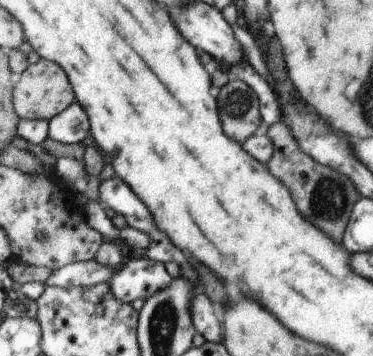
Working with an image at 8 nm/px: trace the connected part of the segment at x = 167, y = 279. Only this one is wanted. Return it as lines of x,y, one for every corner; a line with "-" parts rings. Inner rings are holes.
136,258
128,260
122,265
120,270
116,270
107,284
110,286
110,292
118,300
126,303
135,304
137,300
144,300
160,292
165,286
172,282
171,277
166,273
164,265
160,262
145,258

